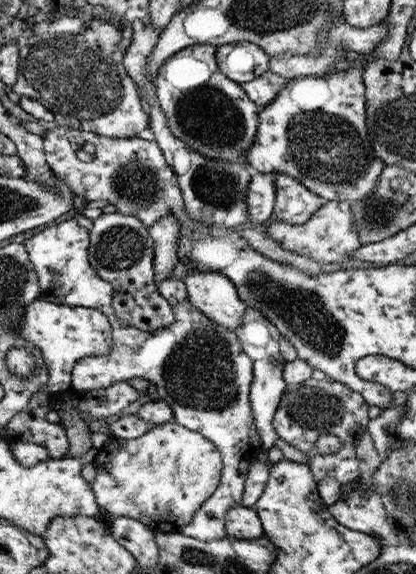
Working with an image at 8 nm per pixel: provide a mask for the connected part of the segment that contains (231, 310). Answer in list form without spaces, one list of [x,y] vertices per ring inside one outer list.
[[[197,268],[188,269],[187,274],[184,279],[187,299],[202,314],[235,331],[241,325],[247,306],[230,279],[211,270],[200,272]]]

